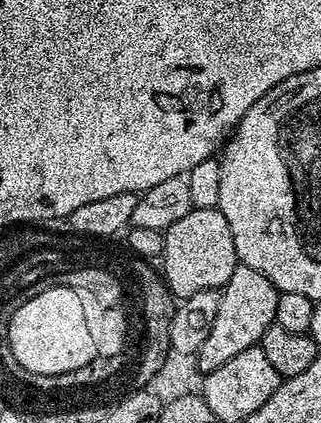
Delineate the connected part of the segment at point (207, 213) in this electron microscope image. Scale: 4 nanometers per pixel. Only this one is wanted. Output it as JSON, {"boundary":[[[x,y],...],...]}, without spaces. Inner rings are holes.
{"boundary":[[[193,207],[189,215],[177,219],[177,223],[162,230],[162,234],[163,252],[157,261],[163,264],[161,276],[172,297],[182,299],[197,295],[197,291],[222,290],[229,283],[229,275],[233,275],[235,266],[239,264],[239,256],[233,247],[233,233],[229,231],[229,223],[225,223],[225,215],[221,215],[218,208]]]}

